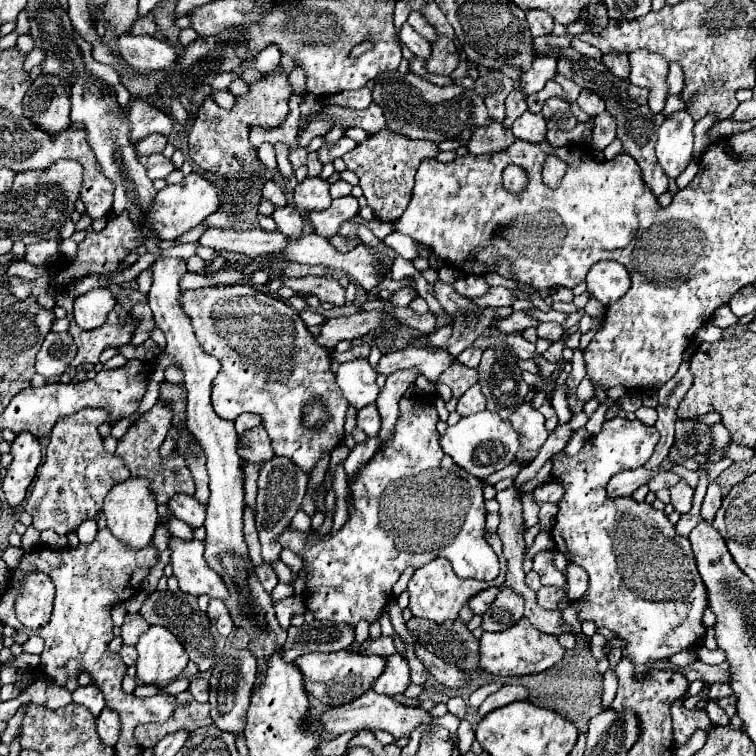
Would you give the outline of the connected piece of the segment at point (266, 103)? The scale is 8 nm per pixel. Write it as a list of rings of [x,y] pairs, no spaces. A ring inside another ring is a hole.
[[[278,72],[268,76],[266,80],[260,80],[256,84],[252,84],[252,92],[236,98],[236,106],[234,110],[226,112],[222,110],[212,98],[208,98],[202,106],[202,110],[198,112],[190,134],[188,134],[188,158],[200,166],[204,172],[222,178],[224,186],[222,190],[226,190],[226,196],[222,196],[222,204],[224,206],[242,206],[246,202],[246,196],[250,192],[256,192],[260,188],[260,184],[264,182],[264,164],[258,160],[258,152],[256,148],[250,144],[248,134],[252,126],[260,126],[260,128],[276,128],[280,126],[286,116],[288,116],[288,98],[292,96],[292,88],[288,84],[288,76]]]

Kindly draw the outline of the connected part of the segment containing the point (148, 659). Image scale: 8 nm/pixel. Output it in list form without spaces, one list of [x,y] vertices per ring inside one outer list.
[[[150,626],[136,644],[138,650],[138,672],[140,684],[166,686],[178,678],[188,664],[186,650],[174,634],[162,626]]]

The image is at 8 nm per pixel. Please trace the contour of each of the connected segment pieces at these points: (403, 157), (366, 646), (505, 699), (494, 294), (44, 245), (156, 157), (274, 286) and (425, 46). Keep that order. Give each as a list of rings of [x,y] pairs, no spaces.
[[[384,128],[378,134],[364,140],[362,144],[358,144],[346,156],[342,156],[342,160],[346,162],[346,168],[360,178],[360,188],[364,192],[364,198],[368,200],[368,206],[374,210],[376,218],[384,222],[394,222],[402,216],[406,204],[410,202],[414,176],[420,162],[426,158],[434,158],[436,154],[438,154],[436,142],[410,140],[406,136],[396,136],[388,128]]]
[[[380,638],[380,640],[366,640],[362,642],[362,654],[376,654],[376,656],[390,656],[396,652],[394,638]]]
[[[512,684],[512,686],[504,686],[500,688],[498,692],[490,694],[482,706],[478,708],[480,716],[486,716],[488,712],[496,710],[496,708],[502,708],[506,704],[512,704],[512,702],[518,702],[518,700],[528,700],[528,688],[526,686],[520,686],[520,684]]]
[[[490,288],[484,296],[480,298],[474,298],[474,300],[470,300],[470,302],[474,302],[476,306],[480,306],[480,308],[500,308],[500,306],[512,306],[512,302],[516,300],[516,296],[514,296],[514,292],[512,290],[508,290],[508,288]]]
[[[42,240],[26,246],[25,258],[28,263],[36,266],[47,265],[59,257],[57,240]]]
[[[150,154],[150,156],[138,156],[138,162],[146,168],[150,180],[166,178],[172,172],[172,162],[164,158],[162,154]]]
[[[304,276],[304,278],[277,278],[266,283],[270,292],[278,291],[281,286],[288,286],[296,292],[310,292],[320,298],[320,302],[330,302],[332,306],[346,304],[346,288],[338,284],[336,278],[318,278],[318,276]]]
[[[406,22],[406,24],[402,26],[402,30],[400,30],[400,40],[402,40],[422,62],[426,62],[426,60],[430,58],[430,52],[432,52],[430,42],[426,42],[420,34],[416,34],[414,28],[412,28],[408,22]]]

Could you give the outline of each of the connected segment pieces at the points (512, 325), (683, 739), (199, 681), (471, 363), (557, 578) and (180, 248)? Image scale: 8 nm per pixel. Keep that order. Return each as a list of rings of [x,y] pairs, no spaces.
[[[514,312],[510,318],[496,322],[496,328],[500,332],[524,332],[526,328],[536,328],[540,322],[536,318],[532,318],[526,312]]]
[[[676,700],[672,704],[672,720],[674,720],[674,746],[676,748],[686,744],[696,728],[702,728],[708,732],[710,724],[712,724],[706,712],[686,710],[682,700]]]
[[[190,678],[188,692],[194,696],[196,702],[208,702],[208,680],[204,680],[204,678]]]
[[[470,346],[470,348],[466,348],[466,350],[458,356],[458,362],[462,362],[462,364],[468,366],[468,368],[478,368],[478,364],[480,364],[480,356],[482,356],[482,352],[480,352],[478,348]]]
[[[550,550],[538,552],[538,554],[534,556],[532,570],[538,573],[543,586],[556,586],[556,588],[562,588],[562,590],[566,592],[566,588],[568,588],[566,576],[554,566],[554,562],[552,562],[552,552],[550,552]]]
[[[198,242],[176,245],[172,248],[162,250],[160,256],[178,257],[186,260],[196,254],[196,248],[198,245]]]

